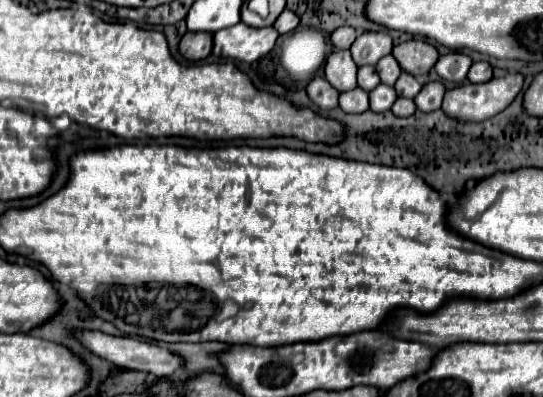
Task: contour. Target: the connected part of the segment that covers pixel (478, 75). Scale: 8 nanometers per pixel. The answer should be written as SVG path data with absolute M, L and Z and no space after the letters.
M479 61L479 63L473 63L471 69L469 69L469 75L467 79L471 83L485 83L493 77L493 67L487 63L487 61Z

